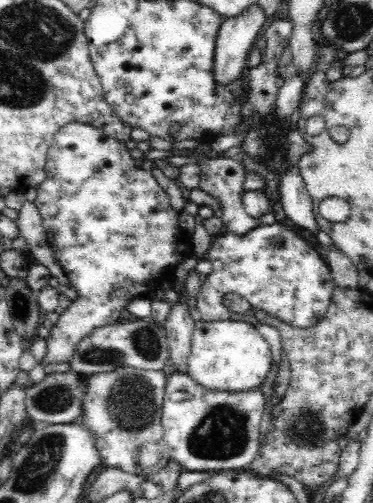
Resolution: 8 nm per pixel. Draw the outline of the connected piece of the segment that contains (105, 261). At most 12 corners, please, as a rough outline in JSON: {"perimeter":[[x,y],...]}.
{"perimeter":[[59,128],[33,203],[77,297],[41,364],[161,289],[190,234],[148,167]]}

